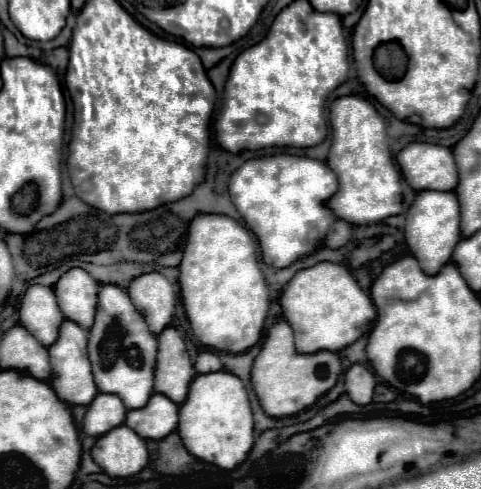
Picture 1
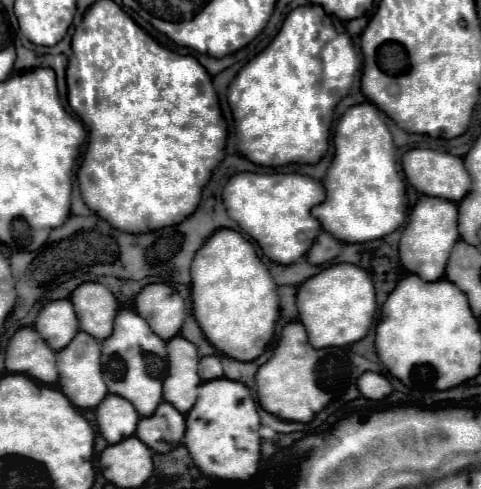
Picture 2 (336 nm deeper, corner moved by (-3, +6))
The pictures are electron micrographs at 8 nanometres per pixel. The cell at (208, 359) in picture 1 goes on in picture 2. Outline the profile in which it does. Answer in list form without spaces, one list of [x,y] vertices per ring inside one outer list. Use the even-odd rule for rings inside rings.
[[[202,357],[200,359],[200,377],[202,381],[212,381],[212,379],[220,379],[222,373],[222,363],[218,357]]]

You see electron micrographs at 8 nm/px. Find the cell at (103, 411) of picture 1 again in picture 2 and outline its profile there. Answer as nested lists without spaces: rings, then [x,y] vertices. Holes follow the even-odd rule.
[[[108,395],[96,409],[98,429],[110,445],[120,443],[126,437],[132,437],[138,419],[140,415],[136,413],[136,409],[132,409],[128,401],[116,395]]]

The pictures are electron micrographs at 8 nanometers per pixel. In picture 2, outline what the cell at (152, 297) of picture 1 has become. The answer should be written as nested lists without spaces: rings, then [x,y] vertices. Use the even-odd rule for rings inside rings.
[[[164,283],[146,285],[136,297],[136,313],[148,321],[152,331],[170,341],[184,323],[184,299],[176,289]]]

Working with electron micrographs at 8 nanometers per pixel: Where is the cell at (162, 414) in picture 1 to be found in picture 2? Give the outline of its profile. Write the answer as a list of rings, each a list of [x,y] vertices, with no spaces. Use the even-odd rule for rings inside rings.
[[[166,401],[158,405],[152,417],[142,417],[136,427],[136,437],[156,453],[168,453],[184,437],[184,415],[172,409]]]

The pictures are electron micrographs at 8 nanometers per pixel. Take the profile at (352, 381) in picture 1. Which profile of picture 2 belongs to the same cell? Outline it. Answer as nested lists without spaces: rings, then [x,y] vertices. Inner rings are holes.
[[[372,371],[360,375],[360,379],[358,379],[358,389],[360,389],[360,393],[362,393],[366,399],[374,399],[374,401],[384,399],[384,397],[388,397],[388,395],[392,393],[390,381],[388,381],[384,375],[372,373]]]

